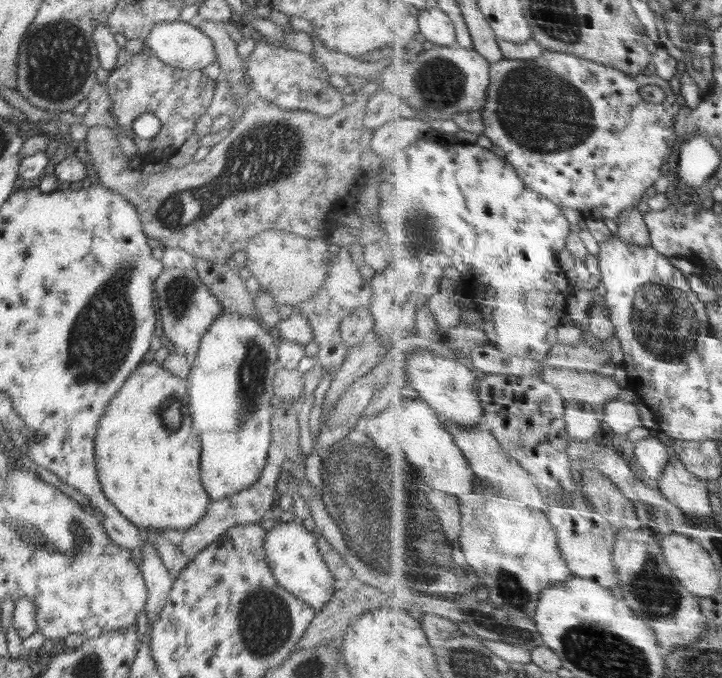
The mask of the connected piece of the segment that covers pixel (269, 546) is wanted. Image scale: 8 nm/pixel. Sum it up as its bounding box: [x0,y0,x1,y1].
[264,516,340,614]

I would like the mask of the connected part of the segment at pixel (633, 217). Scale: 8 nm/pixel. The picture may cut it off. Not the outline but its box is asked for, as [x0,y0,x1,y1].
[616,207,653,246]

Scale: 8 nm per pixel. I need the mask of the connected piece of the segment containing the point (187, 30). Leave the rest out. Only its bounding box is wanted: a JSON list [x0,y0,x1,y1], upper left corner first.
[145,22,216,70]

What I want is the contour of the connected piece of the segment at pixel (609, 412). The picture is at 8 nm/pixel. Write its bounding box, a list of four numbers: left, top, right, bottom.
[601,398,650,444]

